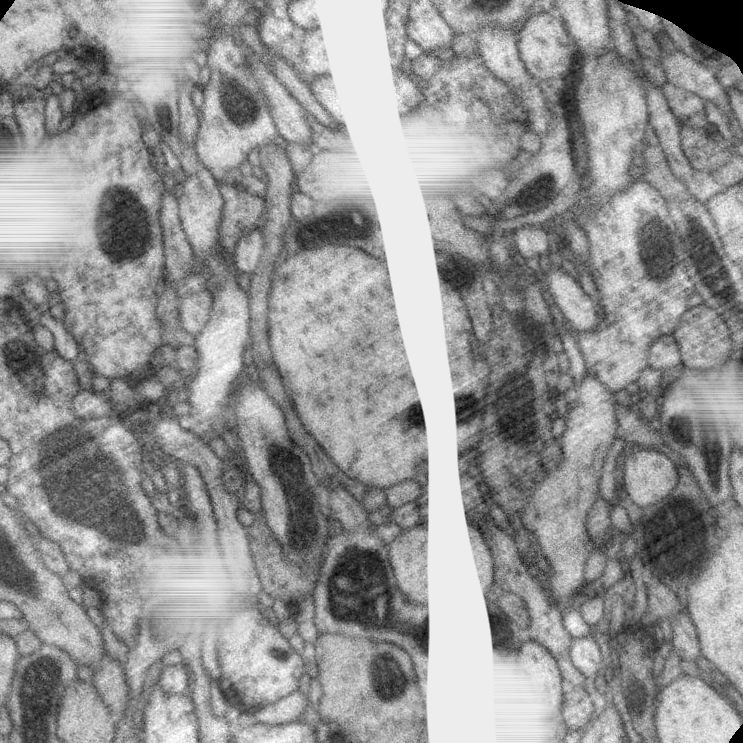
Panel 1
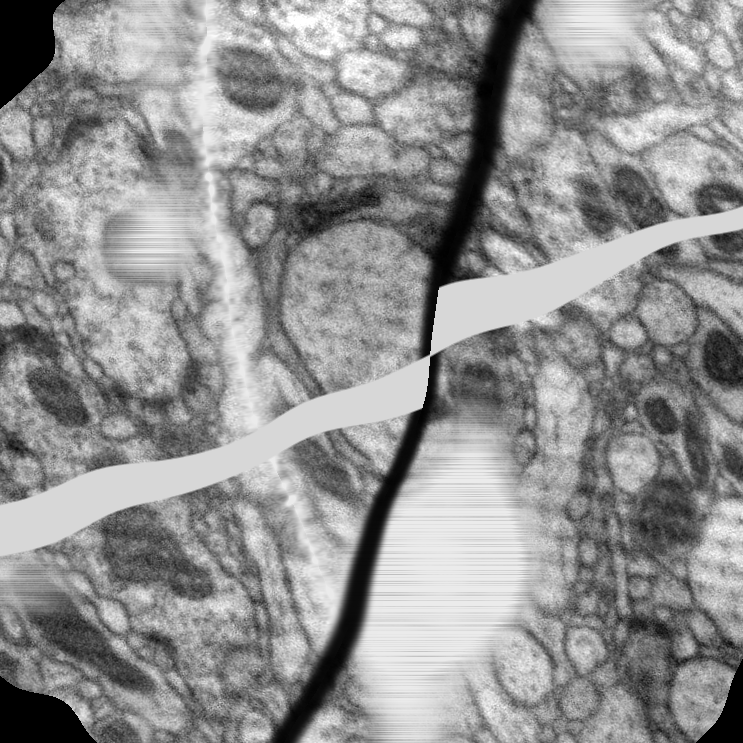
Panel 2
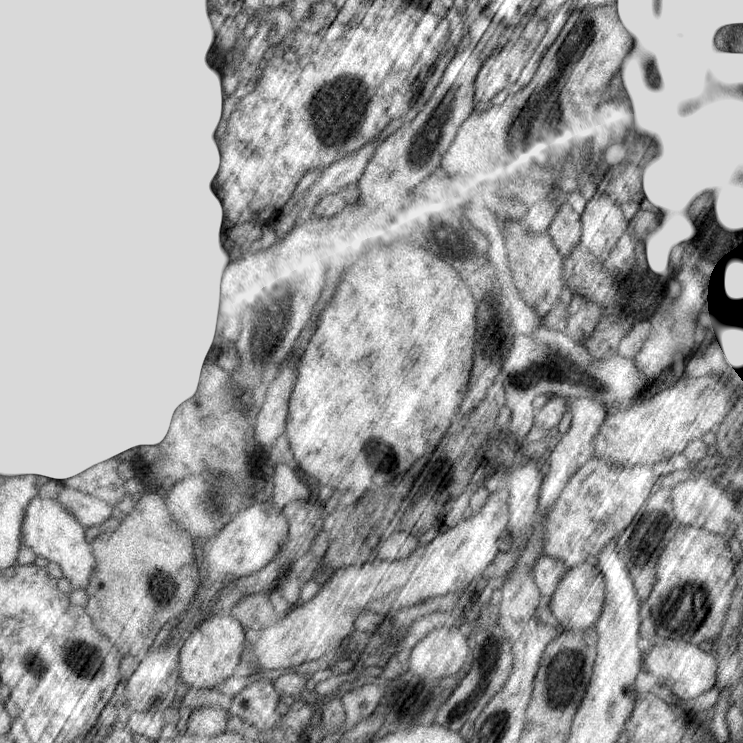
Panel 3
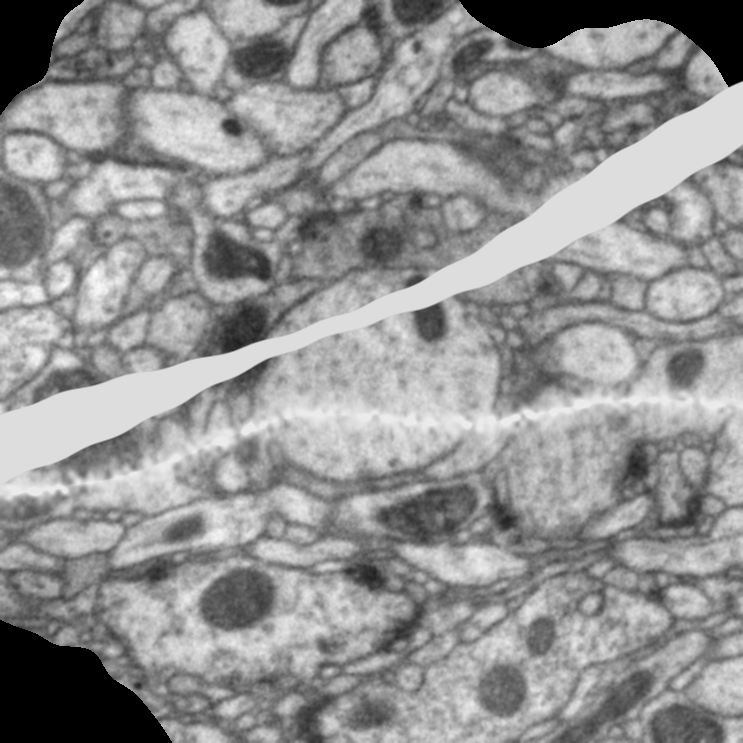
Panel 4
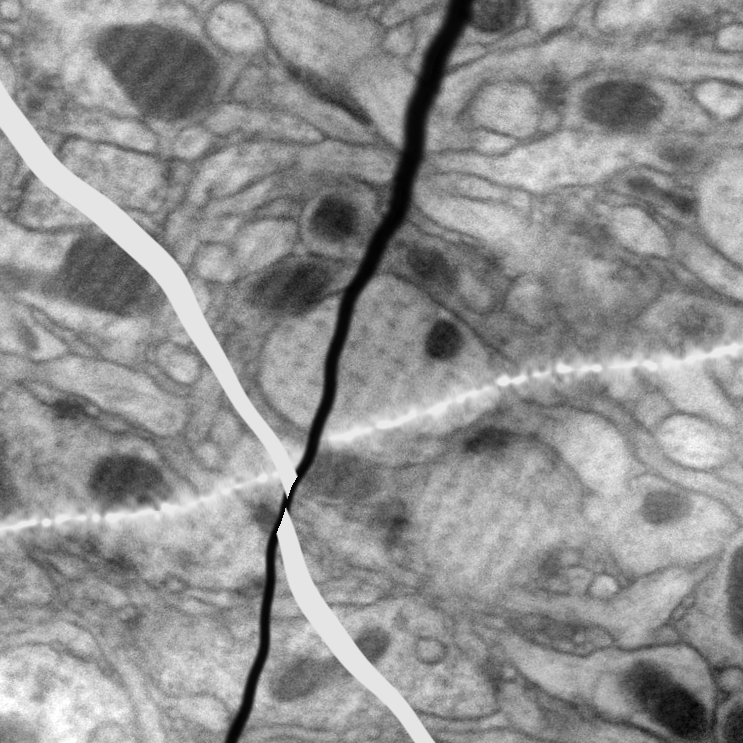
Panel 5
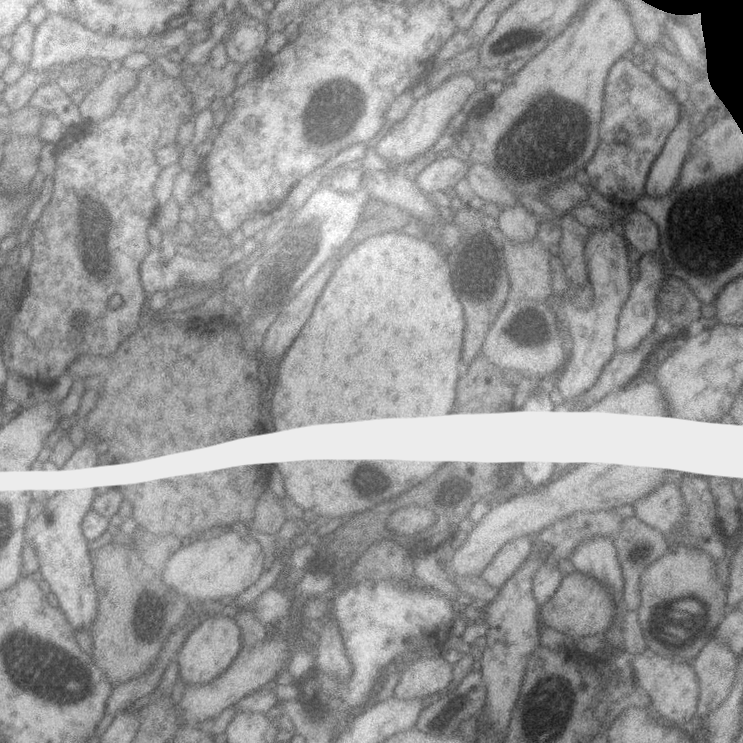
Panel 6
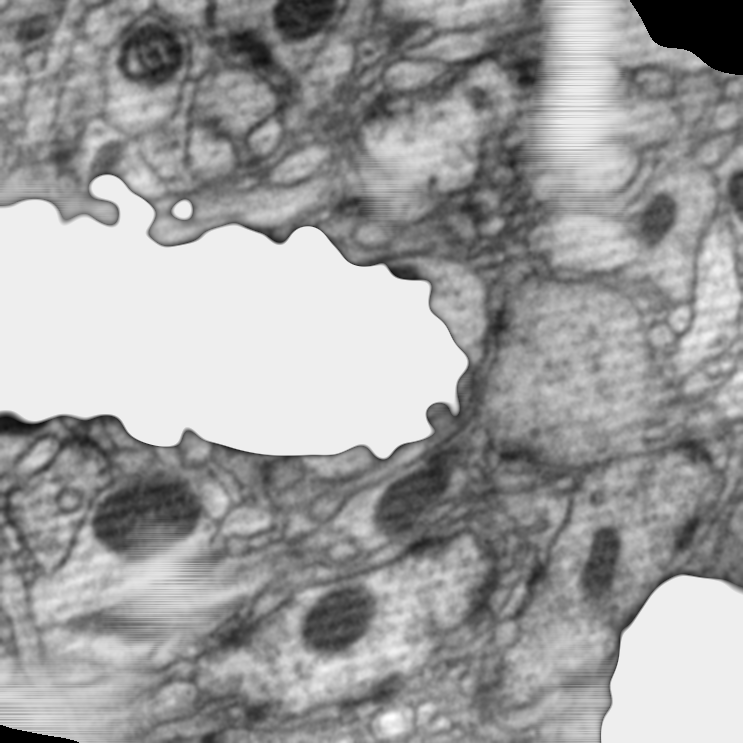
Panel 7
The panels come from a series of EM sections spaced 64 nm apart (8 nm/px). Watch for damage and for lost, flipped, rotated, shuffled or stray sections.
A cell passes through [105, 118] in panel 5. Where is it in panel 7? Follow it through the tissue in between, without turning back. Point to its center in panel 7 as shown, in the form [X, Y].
[41, 453]

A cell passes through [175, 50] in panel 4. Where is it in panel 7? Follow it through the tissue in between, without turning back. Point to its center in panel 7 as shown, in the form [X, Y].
[136, 185]

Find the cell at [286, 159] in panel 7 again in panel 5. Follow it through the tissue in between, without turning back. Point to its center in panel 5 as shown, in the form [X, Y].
[457, 183]

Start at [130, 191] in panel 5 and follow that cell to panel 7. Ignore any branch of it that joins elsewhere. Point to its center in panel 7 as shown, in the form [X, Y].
[48, 532]

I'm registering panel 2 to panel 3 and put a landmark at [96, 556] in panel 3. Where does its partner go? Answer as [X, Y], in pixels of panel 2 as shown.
[362, 702]

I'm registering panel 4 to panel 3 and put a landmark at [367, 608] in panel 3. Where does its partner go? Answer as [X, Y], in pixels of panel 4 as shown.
[519, 179]

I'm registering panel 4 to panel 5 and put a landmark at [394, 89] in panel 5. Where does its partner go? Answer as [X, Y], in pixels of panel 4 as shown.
[189, 120]

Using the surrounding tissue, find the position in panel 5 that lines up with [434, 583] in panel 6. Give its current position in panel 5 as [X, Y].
[532, 250]

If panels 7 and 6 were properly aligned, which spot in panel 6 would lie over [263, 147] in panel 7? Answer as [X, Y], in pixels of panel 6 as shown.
[544, 572]

